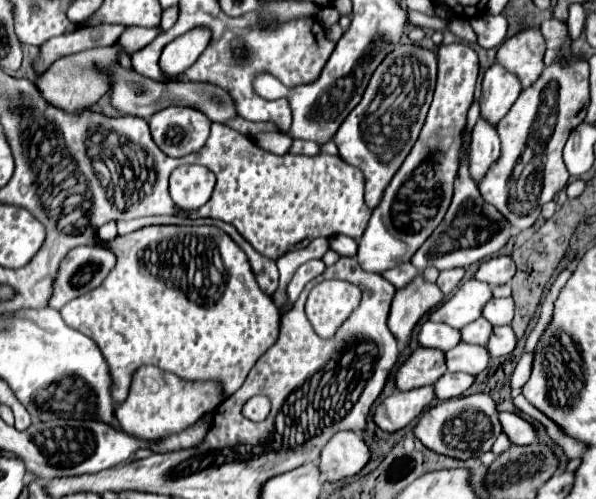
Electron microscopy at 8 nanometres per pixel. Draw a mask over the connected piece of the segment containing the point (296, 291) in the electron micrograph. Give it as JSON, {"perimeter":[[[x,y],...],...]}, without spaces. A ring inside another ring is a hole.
{"perimeter":[[[311,259],[311,261],[303,263],[303,265],[295,271],[295,275],[293,275],[291,283],[287,285],[289,305],[285,307],[285,311],[287,311],[287,309],[291,309],[291,307],[293,307],[293,303],[299,299],[299,295],[301,295],[303,287],[305,287],[311,279],[315,279],[317,275],[321,275],[323,271],[325,271],[325,263],[323,263],[321,259]]]}

